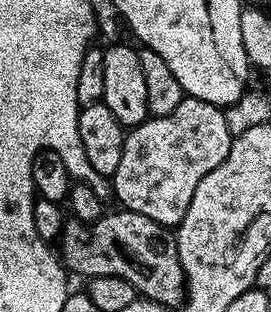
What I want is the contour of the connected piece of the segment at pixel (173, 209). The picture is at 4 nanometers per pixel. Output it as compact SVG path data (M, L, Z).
M183 98L172 113L152 116L139 126L128 128L119 169L111 176L112 198L117 198L124 210L141 213L163 227L176 229L183 221L183 213L187 213L187 205L191 205L191 197L195 197L199 181L227 157L234 138L228 131L222 108L207 101Z

